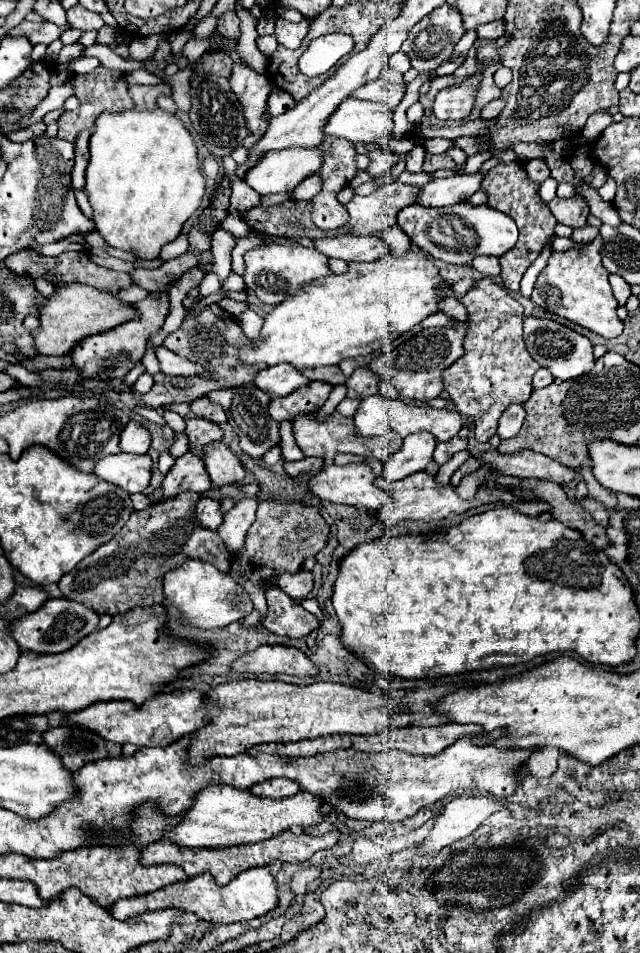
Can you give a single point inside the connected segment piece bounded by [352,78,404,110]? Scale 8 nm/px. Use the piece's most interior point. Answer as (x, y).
(379, 91)

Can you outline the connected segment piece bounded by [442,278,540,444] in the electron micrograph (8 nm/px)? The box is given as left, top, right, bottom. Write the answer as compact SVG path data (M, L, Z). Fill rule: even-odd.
M482 278L461 300L468 310L468 336L464 338L466 354L444 370L446 392L460 414L474 418L474 436L478 442L488 442L496 434L500 414L514 402L526 402L532 394L532 376L540 368L528 354L522 336L524 308L492 278ZM476 328L490 330L476 330Z

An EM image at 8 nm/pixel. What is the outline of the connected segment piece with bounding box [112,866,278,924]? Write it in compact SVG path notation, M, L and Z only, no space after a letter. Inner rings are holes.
M260 866L260 868L240 872L226 886L216 884L212 874L198 874L196 878L188 878L186 882L176 882L170 886L164 886L164 888L144 894L144 896L122 898L112 906L112 914L120 920L126 920L128 916L138 916L140 912L162 910L162 908L180 908L184 912L198 914L202 920L228 924L228 922L244 922L244 920L264 916L266 912L274 910L276 906L278 906L278 882L276 882L270 866Z

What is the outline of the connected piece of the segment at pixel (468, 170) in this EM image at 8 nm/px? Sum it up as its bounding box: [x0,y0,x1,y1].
[457,154,492,174]

